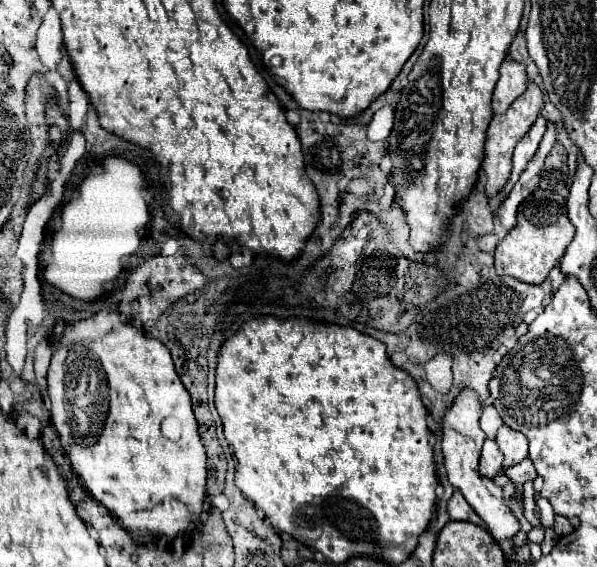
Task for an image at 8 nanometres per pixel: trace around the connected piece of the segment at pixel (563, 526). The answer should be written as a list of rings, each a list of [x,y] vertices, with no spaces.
[[[555,516],[553,528],[555,528],[557,536],[566,536],[574,531],[568,518],[565,518],[565,516]]]

